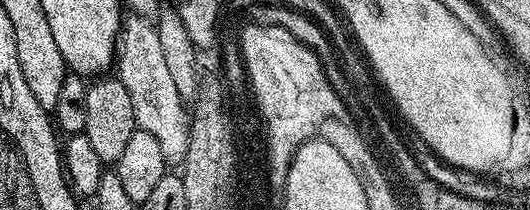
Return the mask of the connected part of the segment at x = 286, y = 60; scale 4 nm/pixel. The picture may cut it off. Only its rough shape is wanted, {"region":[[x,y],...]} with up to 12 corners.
{"region":[[279,26],[240,48],[270,121],[273,183],[343,111],[317,55]]}

